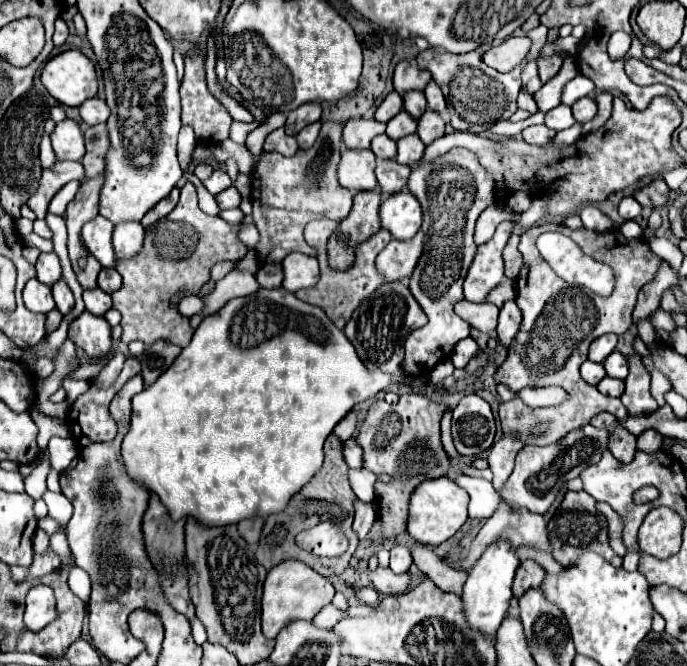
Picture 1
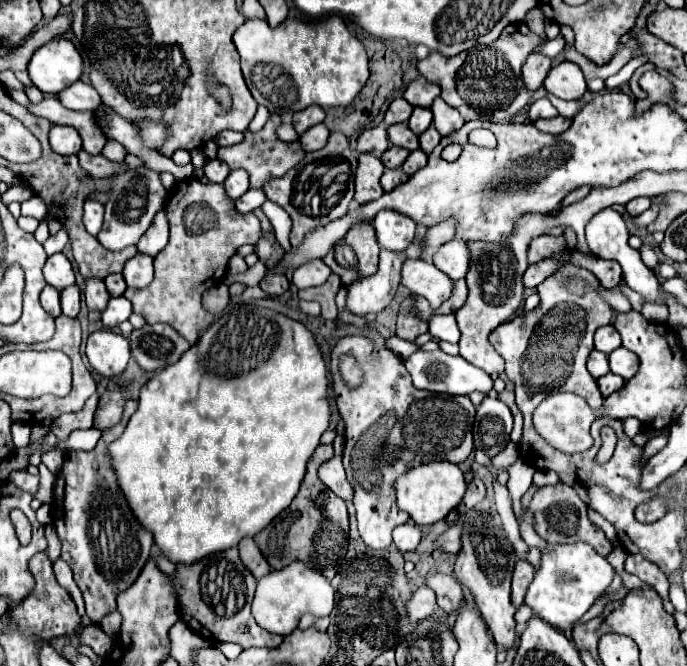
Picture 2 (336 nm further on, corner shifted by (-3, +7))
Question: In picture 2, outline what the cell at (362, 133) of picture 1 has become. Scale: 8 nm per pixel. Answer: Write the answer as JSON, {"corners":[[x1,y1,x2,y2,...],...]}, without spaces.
{"corners":[[385,126,363,130,357,138,357,152,371,152,375,156,381,156,387,148,389,148,389,138]]}

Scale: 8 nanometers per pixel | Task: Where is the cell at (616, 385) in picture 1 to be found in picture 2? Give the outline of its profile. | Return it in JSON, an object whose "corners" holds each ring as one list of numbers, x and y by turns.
{"corners":[[609,372,609,374,601,376,601,378,597,380,597,384,599,384,599,390,601,390,601,394,603,394,603,396,609,396,609,394,617,392,619,388,623,388,625,380,623,380,621,376,617,376,617,374]]}

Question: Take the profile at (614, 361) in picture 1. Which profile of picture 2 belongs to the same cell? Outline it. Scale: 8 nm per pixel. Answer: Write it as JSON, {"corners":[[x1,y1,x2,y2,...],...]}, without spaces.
{"corners":[[621,346,609,354,609,364,611,364,611,372,617,372,625,380,629,380,631,376,635,376,635,372,639,368,639,358,637,358,637,354,633,354,631,350]]}

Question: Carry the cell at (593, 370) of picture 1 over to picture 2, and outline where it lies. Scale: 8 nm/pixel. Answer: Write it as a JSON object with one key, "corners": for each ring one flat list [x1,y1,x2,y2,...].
{"corners":[[593,350,589,354,589,360,587,360,587,370,591,372,593,378,601,378,603,374,607,374,609,372,609,358,607,358,607,354]]}

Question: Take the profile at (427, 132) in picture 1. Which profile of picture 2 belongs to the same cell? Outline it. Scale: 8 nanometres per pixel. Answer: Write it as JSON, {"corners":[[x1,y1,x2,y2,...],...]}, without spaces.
{"corners":[[429,126,421,136,419,136,419,142,421,142,421,150,423,152,431,152,437,144,439,144,439,140,441,140,441,134,435,130,435,126]]}

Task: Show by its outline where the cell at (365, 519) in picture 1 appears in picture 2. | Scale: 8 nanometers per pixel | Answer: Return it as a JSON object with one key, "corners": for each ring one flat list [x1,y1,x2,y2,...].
{"corners":[[333,456,331,460,327,460,321,466,319,468,319,478,321,478,321,482,329,490,333,490,345,502,349,502,353,498,353,488,349,484,349,480,345,478,345,470,343,470,343,464,341,464,341,456]]}

